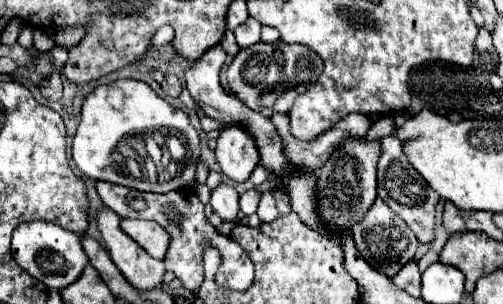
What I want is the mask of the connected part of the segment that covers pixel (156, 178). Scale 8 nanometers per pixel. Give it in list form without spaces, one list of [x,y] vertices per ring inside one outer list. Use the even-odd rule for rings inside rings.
[[[118,79],[94,87],[84,99],[72,145],[72,159],[86,177],[138,191],[182,191],[196,187],[194,171],[200,163],[198,157],[198,133],[190,125],[188,115],[158,97],[148,83]],[[168,133],[176,133],[186,147],[186,155],[178,161],[174,161],[168,147],[164,147],[164,137]]]

